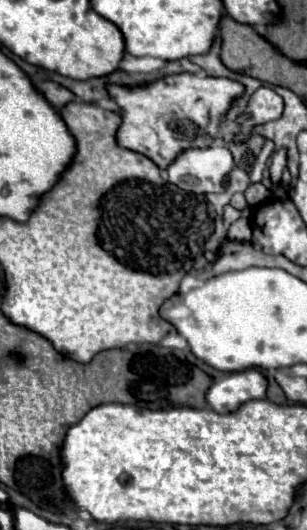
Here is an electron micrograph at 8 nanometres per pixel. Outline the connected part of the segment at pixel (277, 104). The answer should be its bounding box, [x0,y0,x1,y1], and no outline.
[238,88,282,140]

